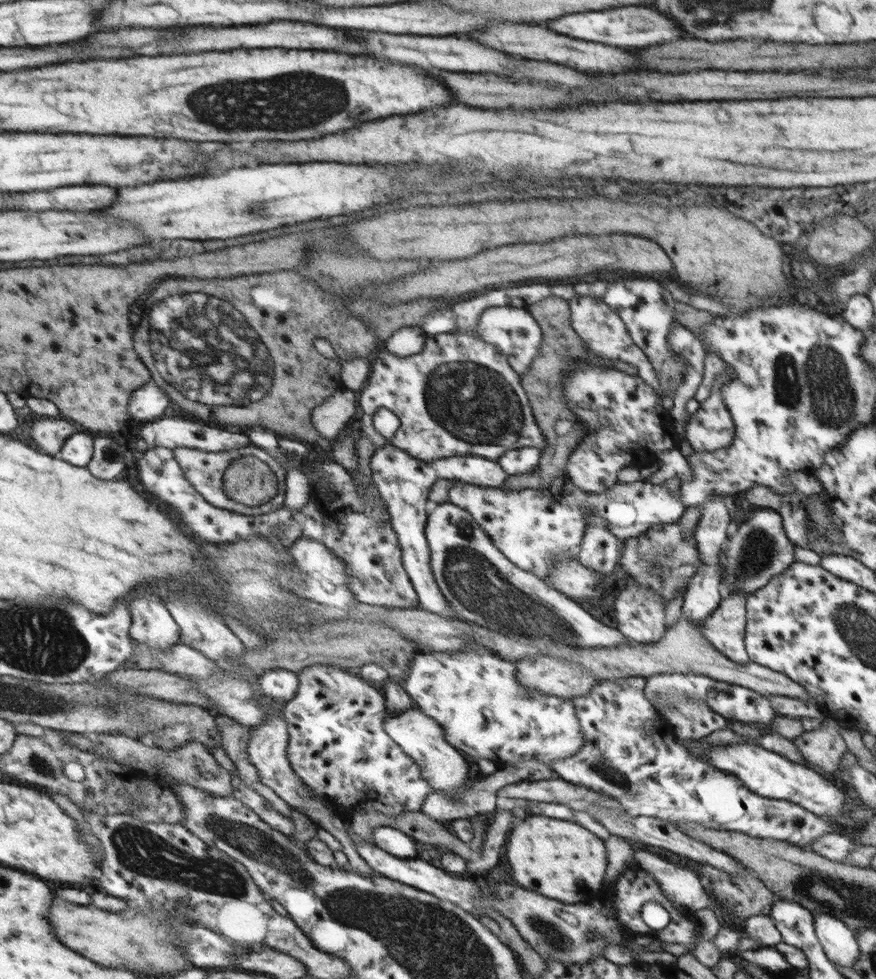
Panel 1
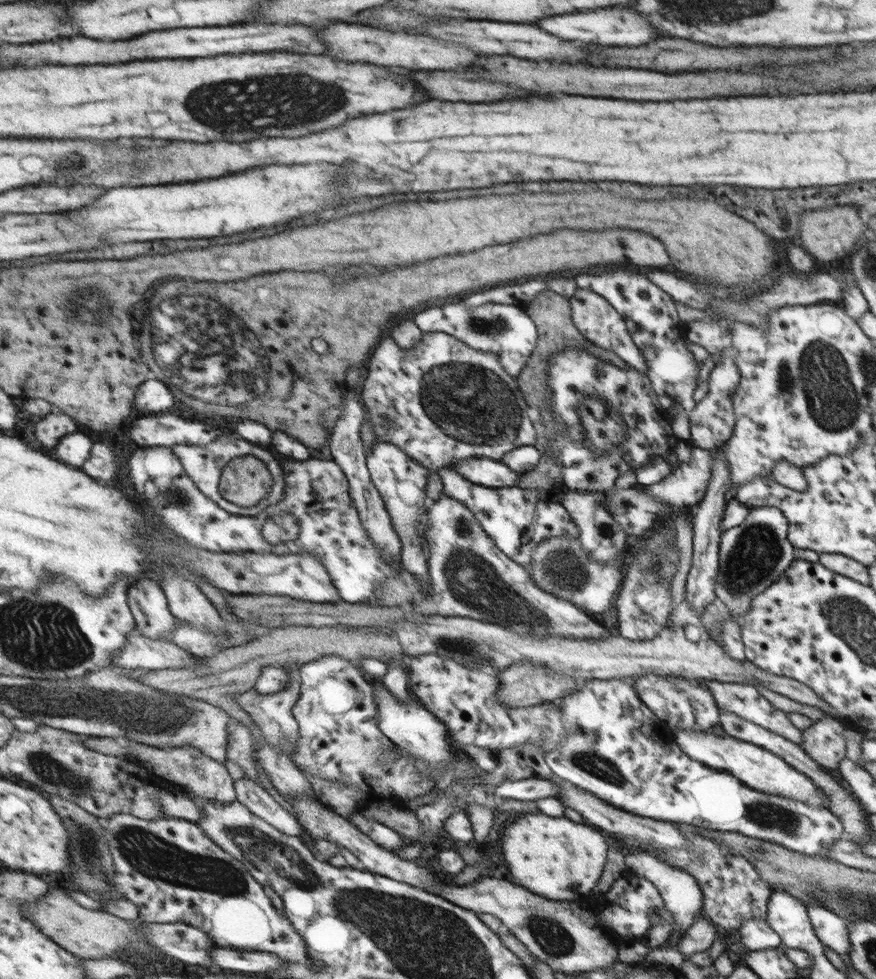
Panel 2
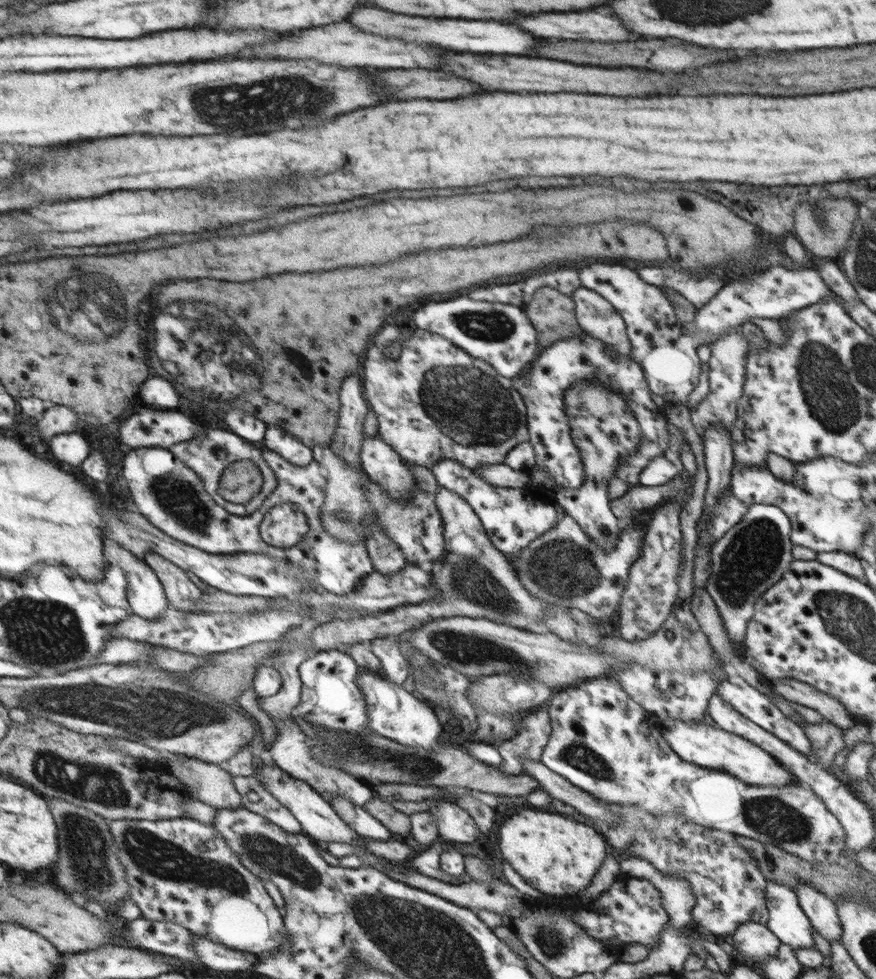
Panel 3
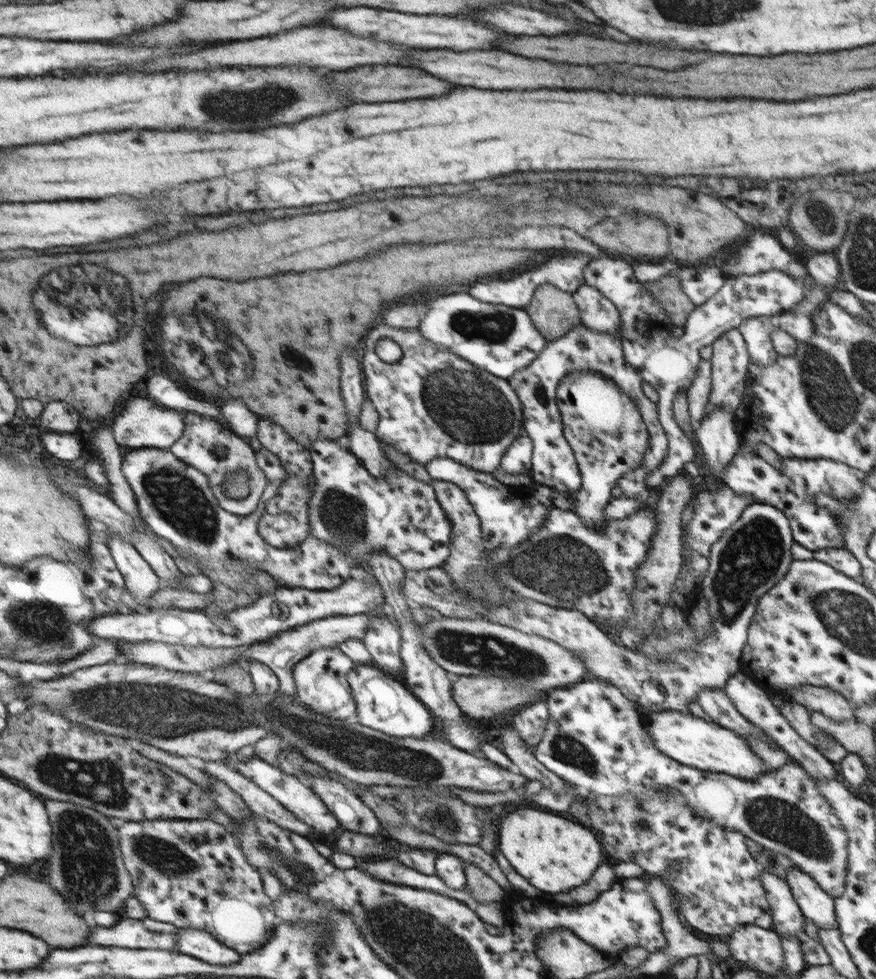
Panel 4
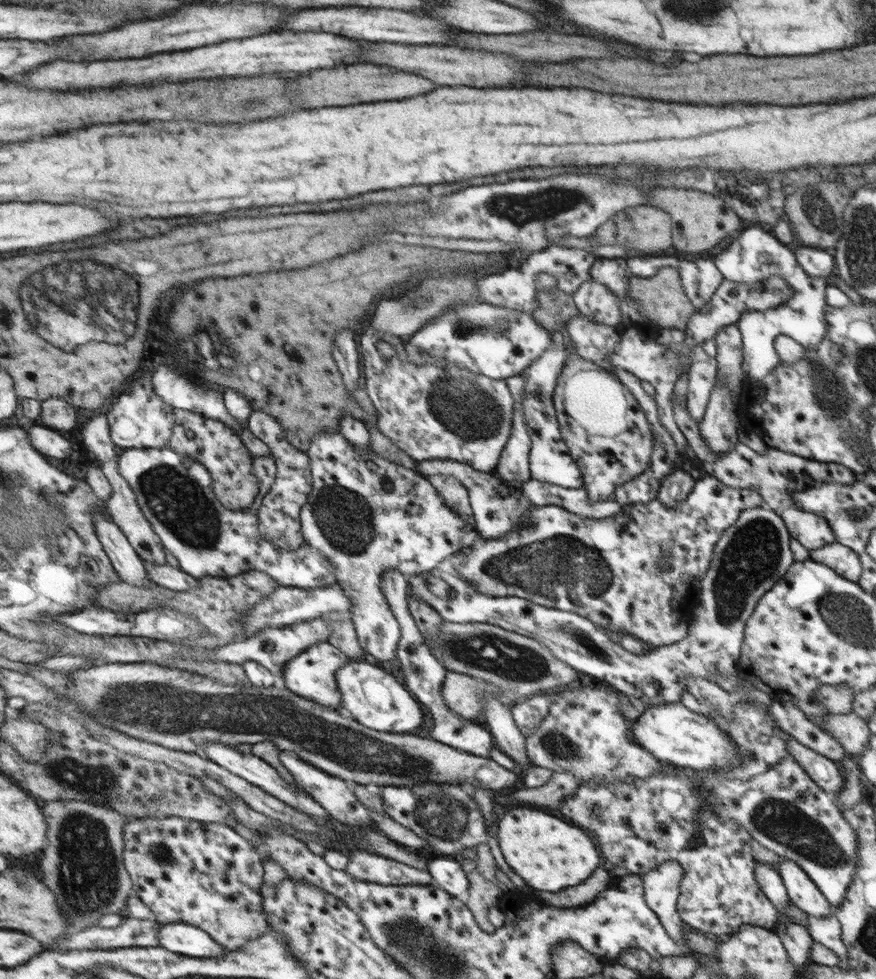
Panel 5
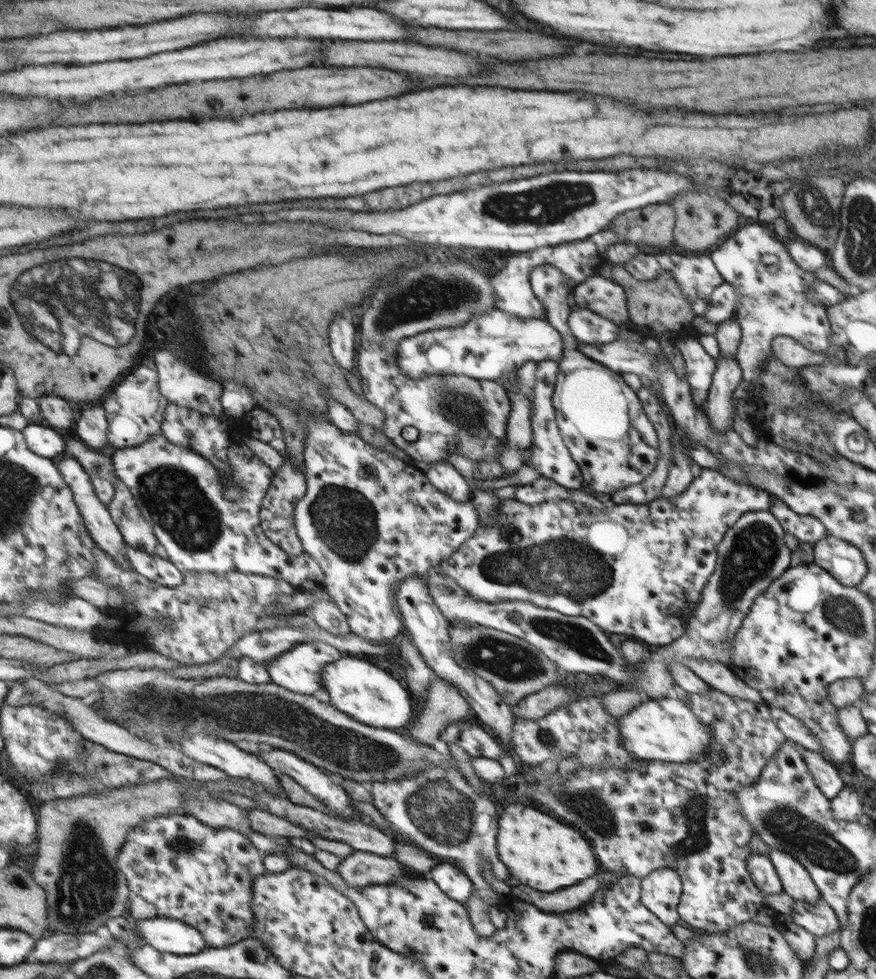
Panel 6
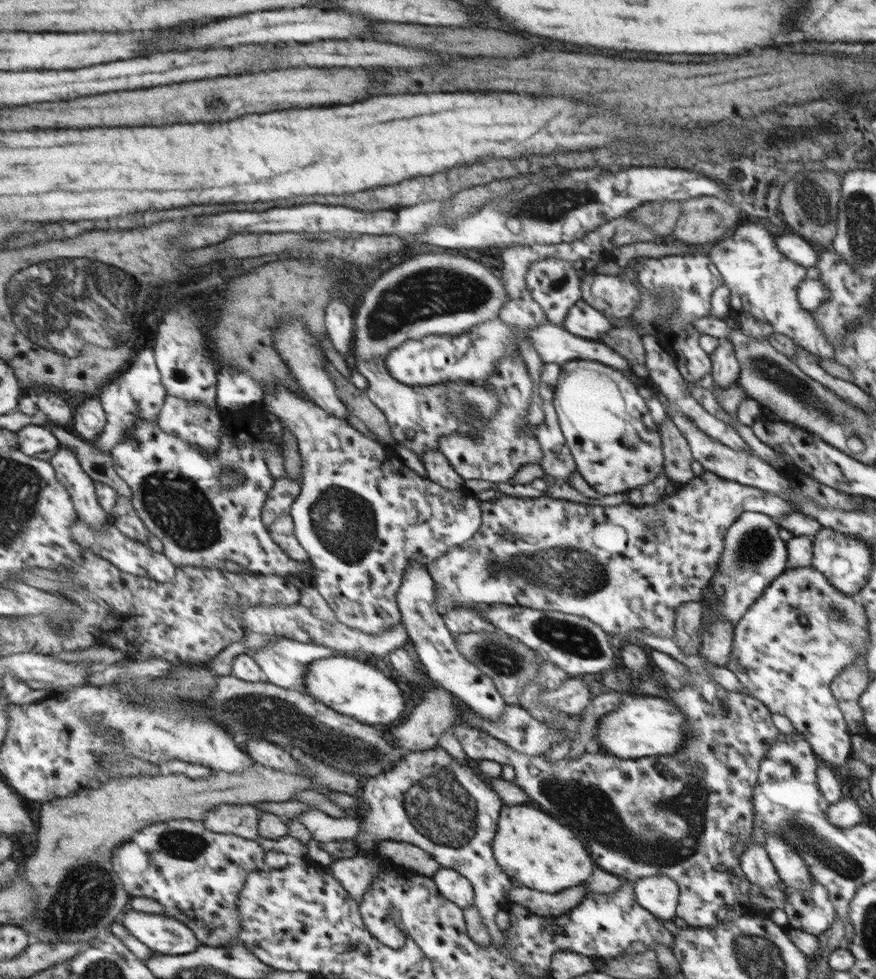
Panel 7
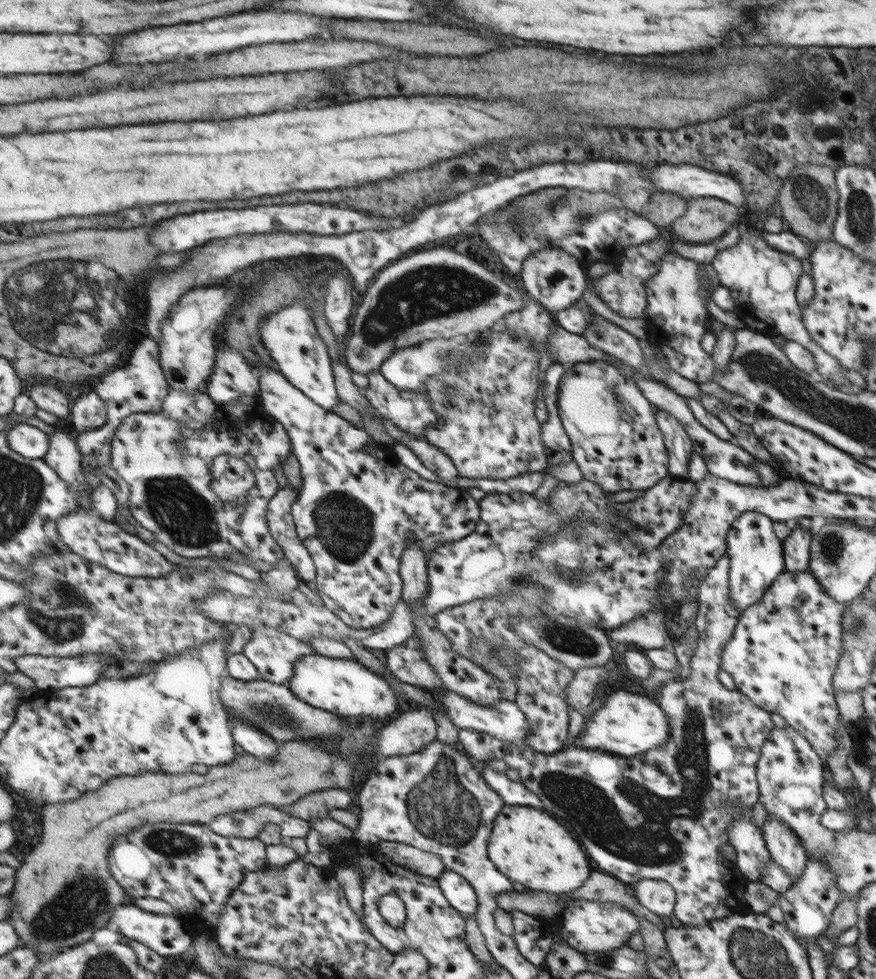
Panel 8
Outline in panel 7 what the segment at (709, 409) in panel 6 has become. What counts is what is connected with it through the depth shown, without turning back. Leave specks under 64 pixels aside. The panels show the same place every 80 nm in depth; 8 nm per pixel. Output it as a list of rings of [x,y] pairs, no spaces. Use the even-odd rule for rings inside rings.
[[[722,339],[714,348],[711,360],[714,363],[714,388],[723,389],[734,386],[740,373],[740,366],[729,339]]]

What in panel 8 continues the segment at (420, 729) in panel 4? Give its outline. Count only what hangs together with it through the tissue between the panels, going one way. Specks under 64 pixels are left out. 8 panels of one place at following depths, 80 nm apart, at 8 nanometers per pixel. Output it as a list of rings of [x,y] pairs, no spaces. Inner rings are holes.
[[[308,654],[296,662],[295,676],[289,682],[289,688],[297,696],[317,708],[334,712],[345,718],[367,721],[383,721],[391,718],[399,710],[397,692],[387,684],[383,677],[353,659],[340,659],[321,654]]]

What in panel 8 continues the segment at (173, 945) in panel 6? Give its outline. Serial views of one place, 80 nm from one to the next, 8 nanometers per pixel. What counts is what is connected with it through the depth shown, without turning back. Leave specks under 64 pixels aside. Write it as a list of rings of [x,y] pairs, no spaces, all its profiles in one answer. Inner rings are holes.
[[[130,900],[113,911],[110,926],[131,940],[136,940],[163,958],[186,956],[192,952],[194,937],[185,929],[178,917],[145,912]]]

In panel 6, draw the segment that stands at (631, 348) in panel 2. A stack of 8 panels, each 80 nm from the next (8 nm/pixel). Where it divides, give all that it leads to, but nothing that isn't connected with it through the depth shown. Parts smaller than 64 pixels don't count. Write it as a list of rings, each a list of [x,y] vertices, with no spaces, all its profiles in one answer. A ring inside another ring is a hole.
[[[598,274],[574,285],[572,300],[618,326],[629,321],[624,291],[613,280]]]

